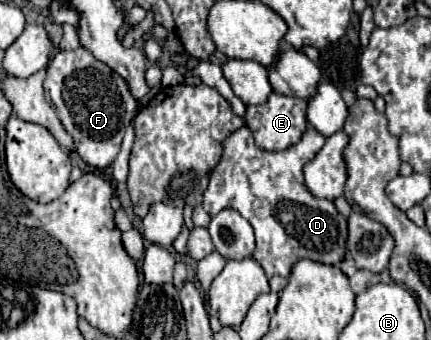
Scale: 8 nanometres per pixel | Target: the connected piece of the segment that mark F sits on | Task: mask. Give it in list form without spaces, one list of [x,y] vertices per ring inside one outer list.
[[[80,47],[76,51],[58,51],[54,55],[46,71],[44,93],[46,101],[56,107],[60,123],[74,139],[76,153],[92,167],[108,167],[120,153],[124,131],[140,107],[140,101],[128,91],[128,83]]]

